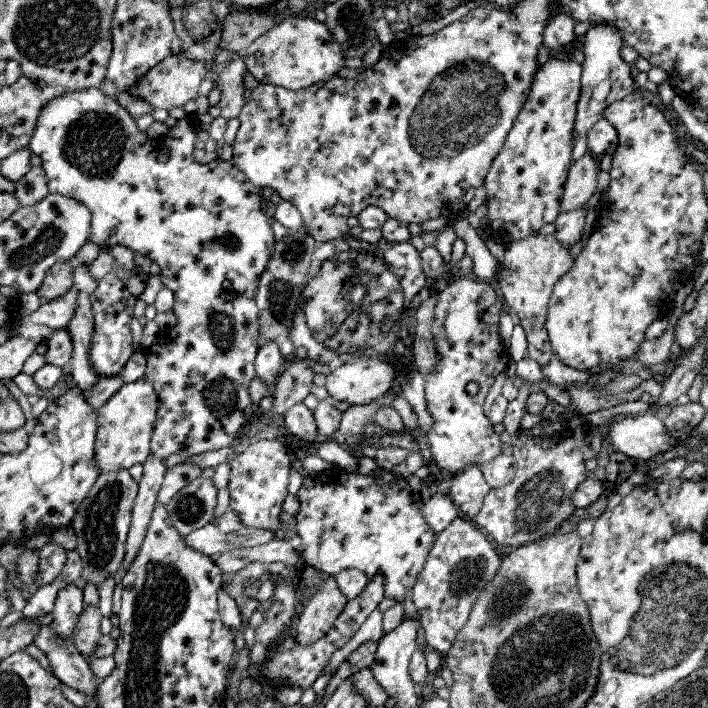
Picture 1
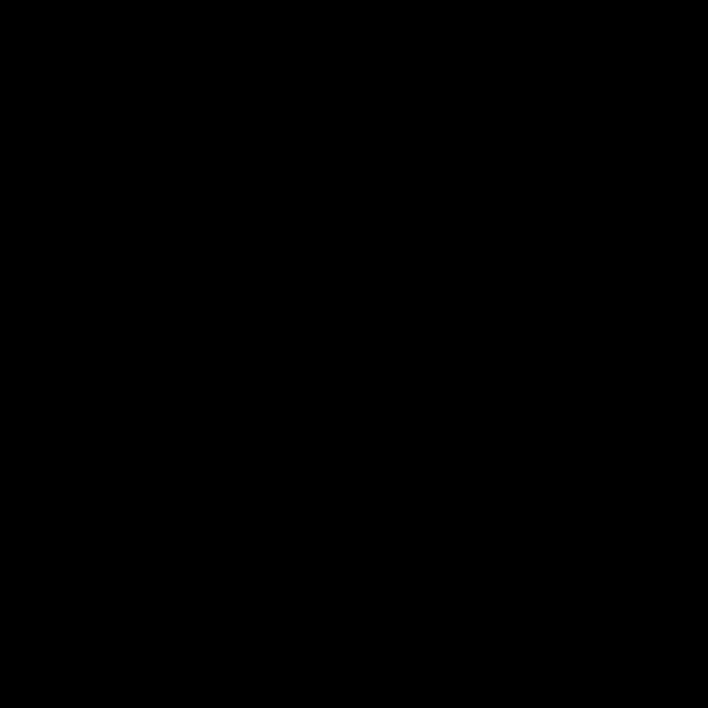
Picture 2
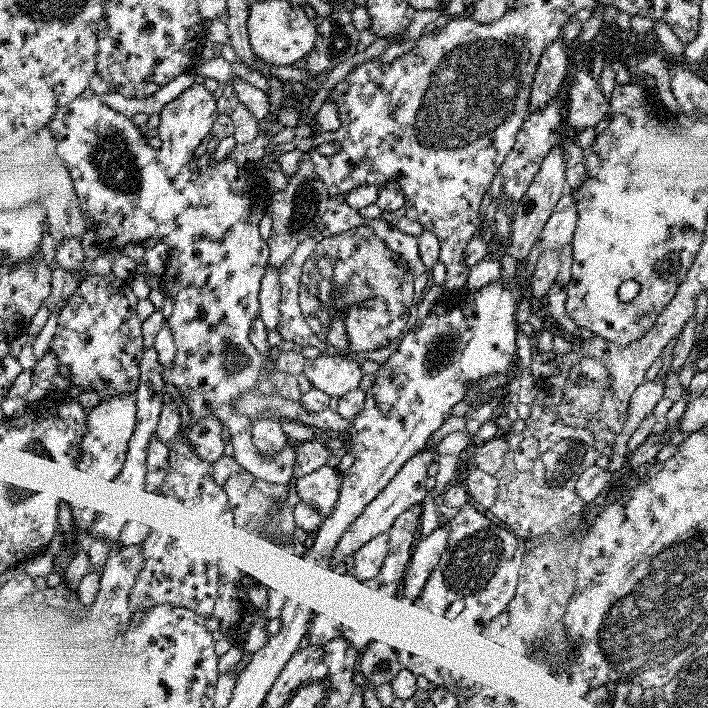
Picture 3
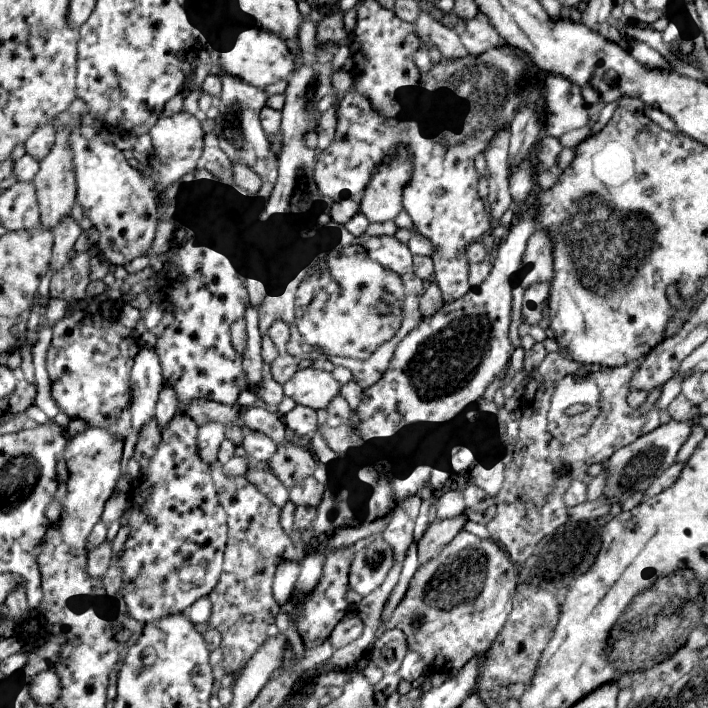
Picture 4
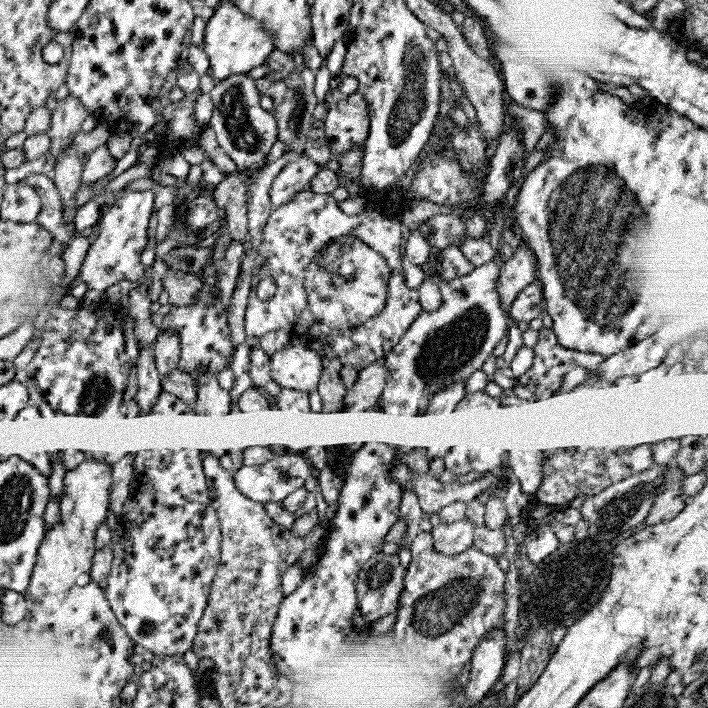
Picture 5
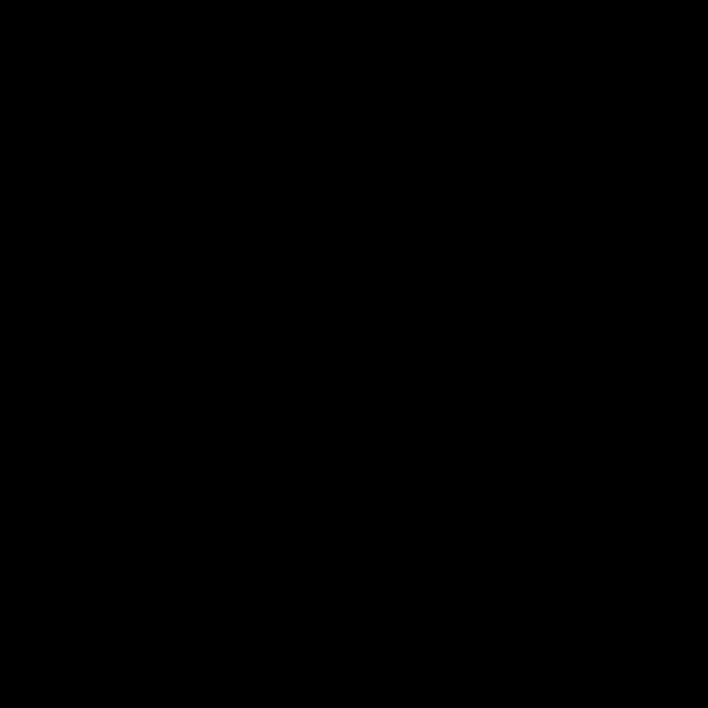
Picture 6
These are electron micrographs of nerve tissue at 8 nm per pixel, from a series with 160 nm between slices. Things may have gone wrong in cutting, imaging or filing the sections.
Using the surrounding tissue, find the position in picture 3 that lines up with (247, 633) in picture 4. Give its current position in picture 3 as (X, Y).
(240, 648)

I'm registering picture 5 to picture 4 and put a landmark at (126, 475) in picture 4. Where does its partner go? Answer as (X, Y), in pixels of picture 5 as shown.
(127, 491)

